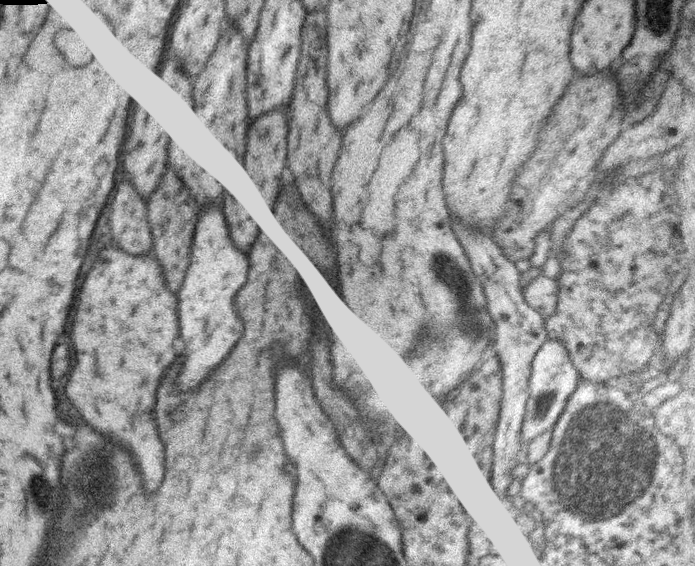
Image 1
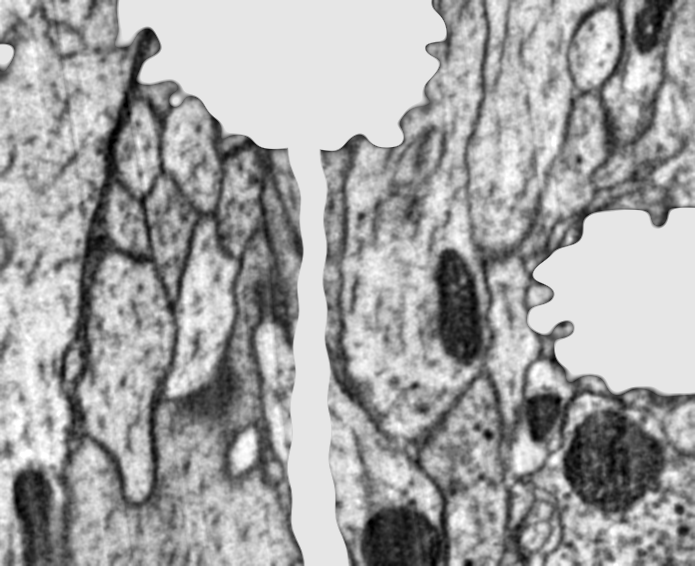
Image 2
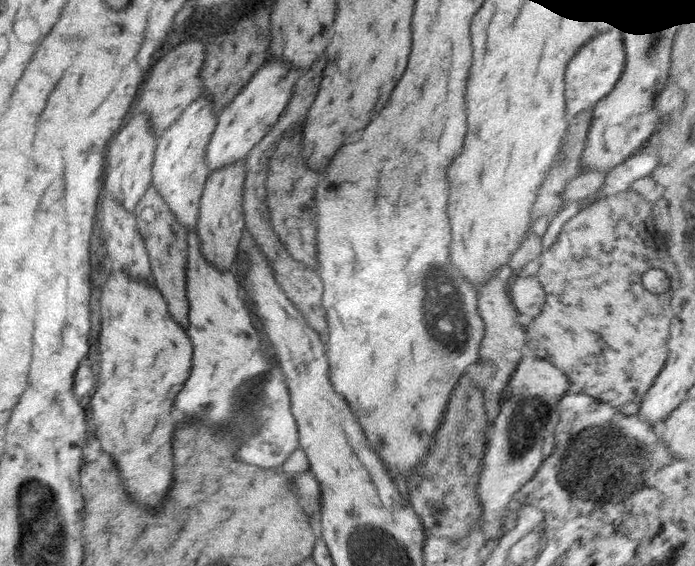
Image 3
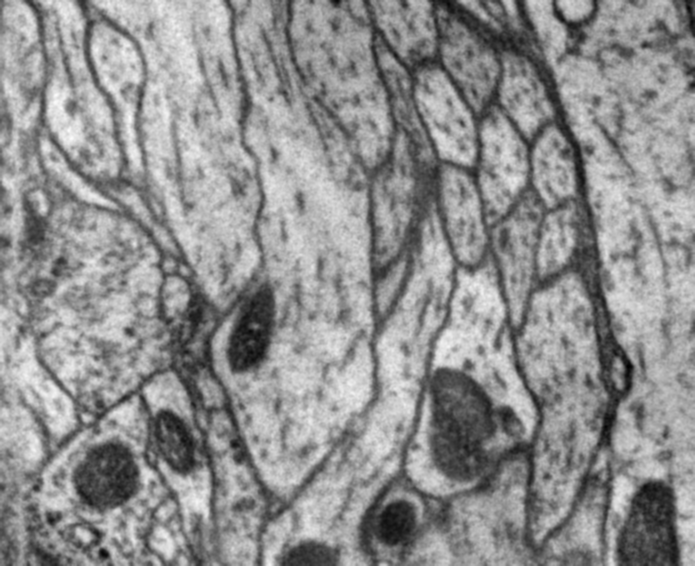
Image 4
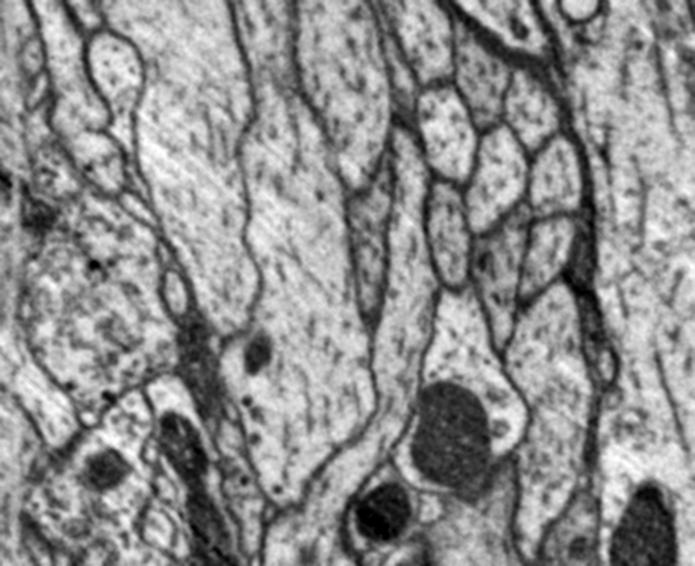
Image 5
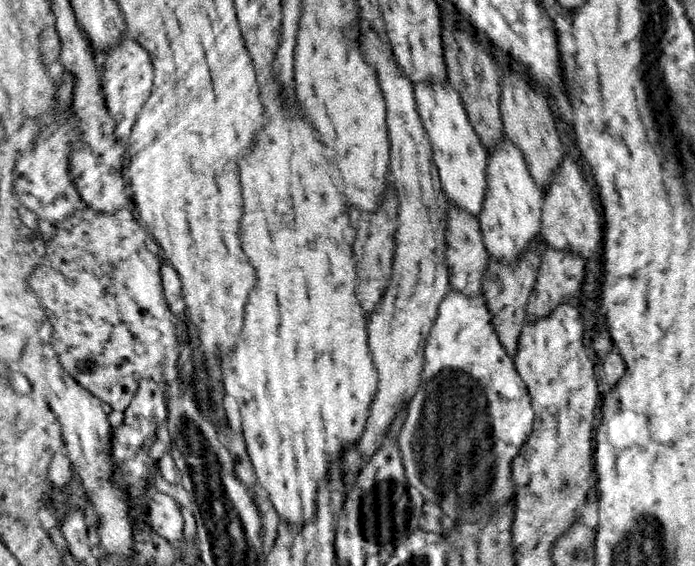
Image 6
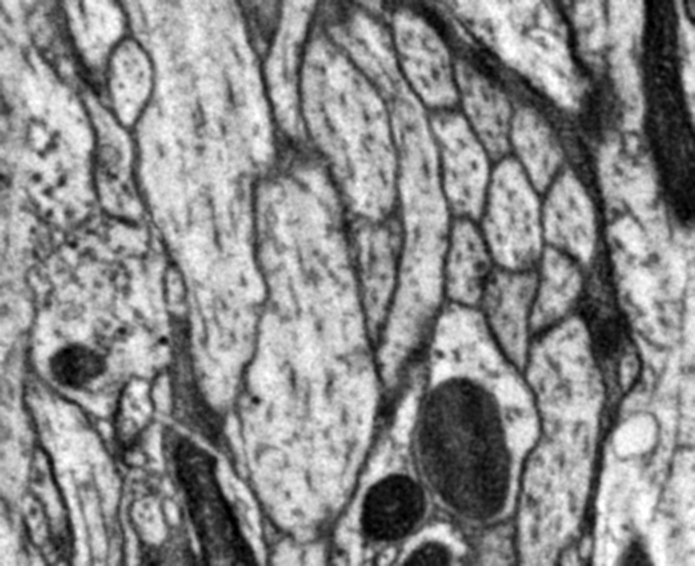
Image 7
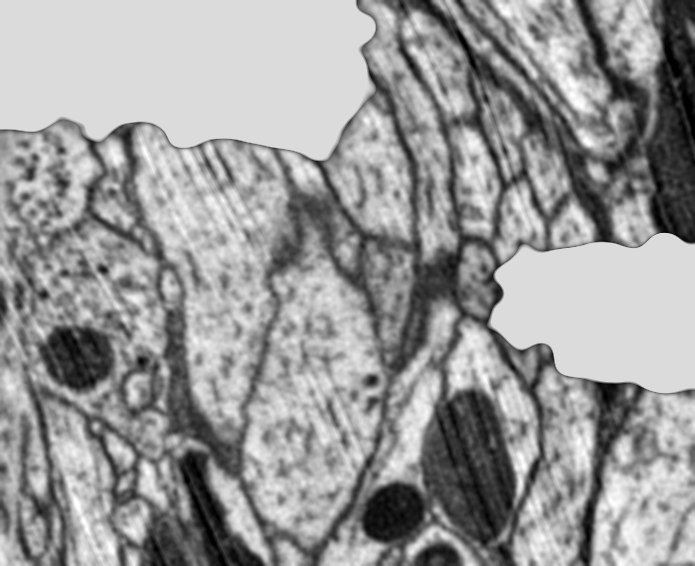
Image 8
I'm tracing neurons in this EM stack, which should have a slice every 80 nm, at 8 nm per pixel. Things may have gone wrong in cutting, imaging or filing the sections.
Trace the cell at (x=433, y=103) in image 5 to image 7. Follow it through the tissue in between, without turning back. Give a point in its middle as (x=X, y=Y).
(x=466, y=169)

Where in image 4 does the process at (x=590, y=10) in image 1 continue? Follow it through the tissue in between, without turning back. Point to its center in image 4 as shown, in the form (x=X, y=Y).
(x=117, y=62)

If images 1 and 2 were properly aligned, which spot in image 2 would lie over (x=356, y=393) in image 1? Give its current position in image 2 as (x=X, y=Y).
(x=374, y=372)

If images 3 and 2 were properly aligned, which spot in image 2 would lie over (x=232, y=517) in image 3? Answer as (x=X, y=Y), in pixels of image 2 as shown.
(x=206, y=544)

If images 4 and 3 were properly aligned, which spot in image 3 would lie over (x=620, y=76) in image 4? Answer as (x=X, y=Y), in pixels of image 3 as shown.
(x=67, y=66)

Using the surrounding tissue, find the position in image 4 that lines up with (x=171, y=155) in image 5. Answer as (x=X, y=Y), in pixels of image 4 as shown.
(x=177, y=158)

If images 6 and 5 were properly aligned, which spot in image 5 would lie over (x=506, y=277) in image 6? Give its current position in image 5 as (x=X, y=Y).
(x=494, y=272)

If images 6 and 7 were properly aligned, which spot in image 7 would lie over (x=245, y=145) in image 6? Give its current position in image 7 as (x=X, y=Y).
(x=250, y=149)

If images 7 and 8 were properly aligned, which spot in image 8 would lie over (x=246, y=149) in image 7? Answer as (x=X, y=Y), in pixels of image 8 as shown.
(x=243, y=162)

